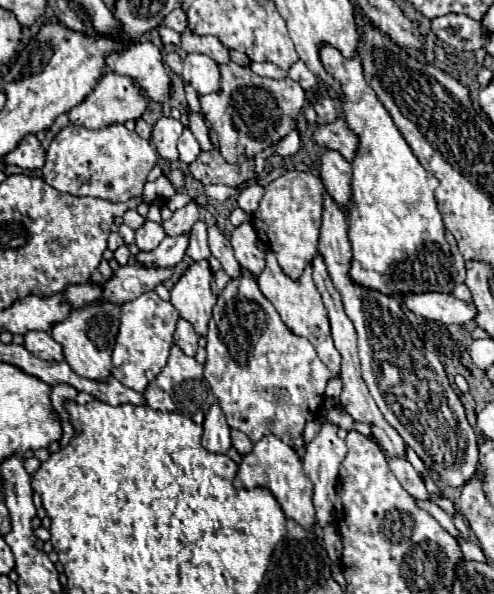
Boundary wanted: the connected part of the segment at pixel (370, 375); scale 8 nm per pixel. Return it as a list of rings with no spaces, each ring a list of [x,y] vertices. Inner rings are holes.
[[[324,195],[324,219],[318,249],[336,291],[342,295],[346,315],[356,327],[362,379],[366,381],[384,419],[402,435],[406,445],[416,451],[426,467],[440,475],[440,481],[448,487],[466,485],[478,469],[478,441],[474,429],[466,421],[464,407],[450,387],[442,363],[434,355],[430,355],[430,361],[424,355],[424,343],[402,313],[400,303],[390,295],[350,283],[348,221],[330,195]],[[422,369],[432,371],[432,377],[416,377]]]

